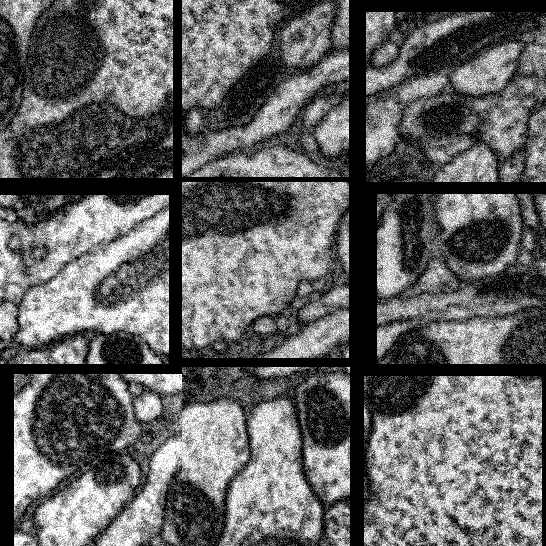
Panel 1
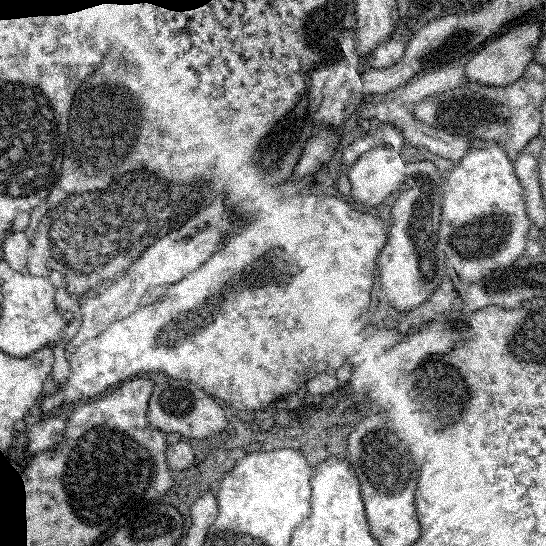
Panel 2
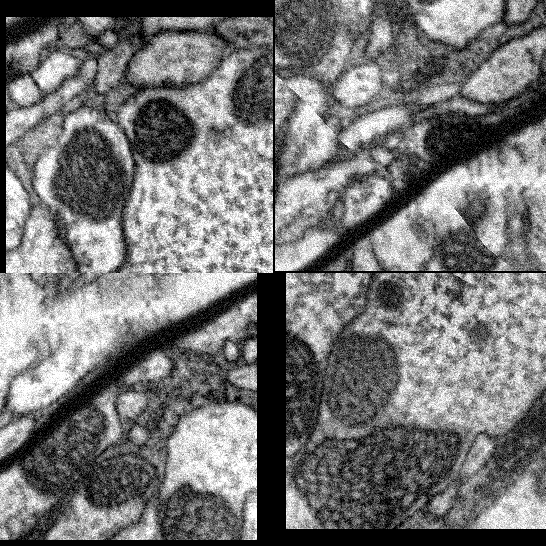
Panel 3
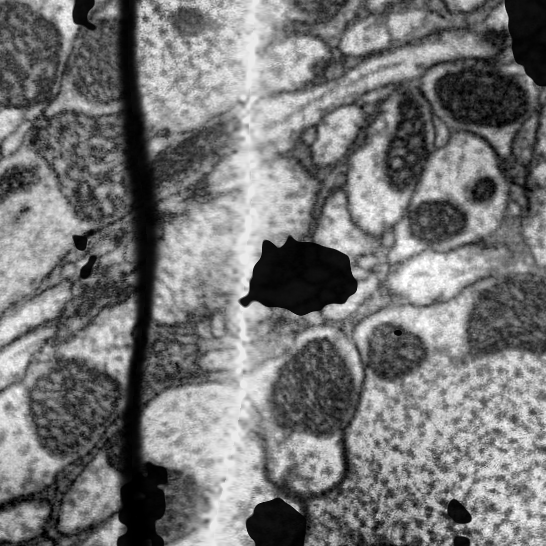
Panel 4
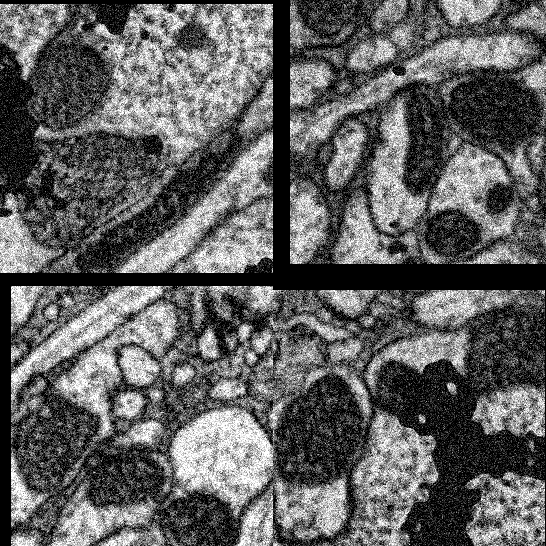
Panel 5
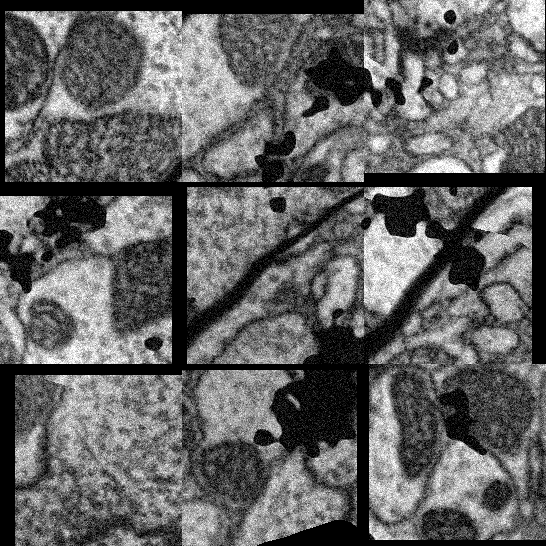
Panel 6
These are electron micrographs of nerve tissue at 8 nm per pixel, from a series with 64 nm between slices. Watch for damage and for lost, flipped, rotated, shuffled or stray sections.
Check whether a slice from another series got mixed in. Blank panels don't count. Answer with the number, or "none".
none

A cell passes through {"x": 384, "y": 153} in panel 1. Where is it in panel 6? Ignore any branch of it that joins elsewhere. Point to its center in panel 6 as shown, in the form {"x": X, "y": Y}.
{"x": 344, "y": 271}

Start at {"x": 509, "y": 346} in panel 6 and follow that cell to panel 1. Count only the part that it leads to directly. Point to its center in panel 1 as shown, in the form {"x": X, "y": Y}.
{"x": 148, "y": 407}

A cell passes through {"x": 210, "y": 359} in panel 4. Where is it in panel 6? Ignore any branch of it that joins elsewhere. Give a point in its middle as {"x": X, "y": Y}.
{"x": 430, "y": 144}

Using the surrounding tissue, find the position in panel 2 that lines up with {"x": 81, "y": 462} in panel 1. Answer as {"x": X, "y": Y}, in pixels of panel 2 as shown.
{"x": 117, "y": 514}

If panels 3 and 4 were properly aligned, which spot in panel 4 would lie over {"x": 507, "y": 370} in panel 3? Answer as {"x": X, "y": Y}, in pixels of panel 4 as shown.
{"x": 215, "y": 60}

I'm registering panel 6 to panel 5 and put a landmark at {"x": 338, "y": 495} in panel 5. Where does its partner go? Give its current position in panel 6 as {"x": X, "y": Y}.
{"x": 40, "y": 437}

